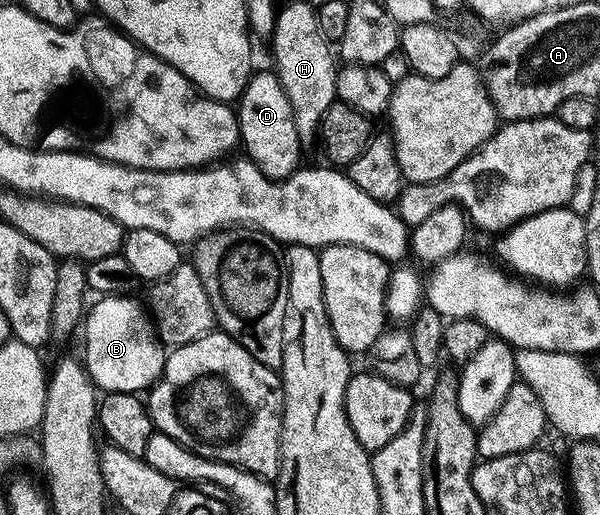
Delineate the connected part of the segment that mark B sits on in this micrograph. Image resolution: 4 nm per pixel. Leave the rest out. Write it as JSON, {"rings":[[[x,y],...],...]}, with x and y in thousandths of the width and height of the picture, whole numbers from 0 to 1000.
{"rings":[[[212,571],[173,573],[143,608],[142,639],[145,637],[145,691],[142,689],[142,713],[152,730],[160,755],[173,763],[217,761],[238,765],[258,751],[272,730],[282,689],[280,678],[268,666],[247,600],[238,598],[225,583],[217,583]]]}

